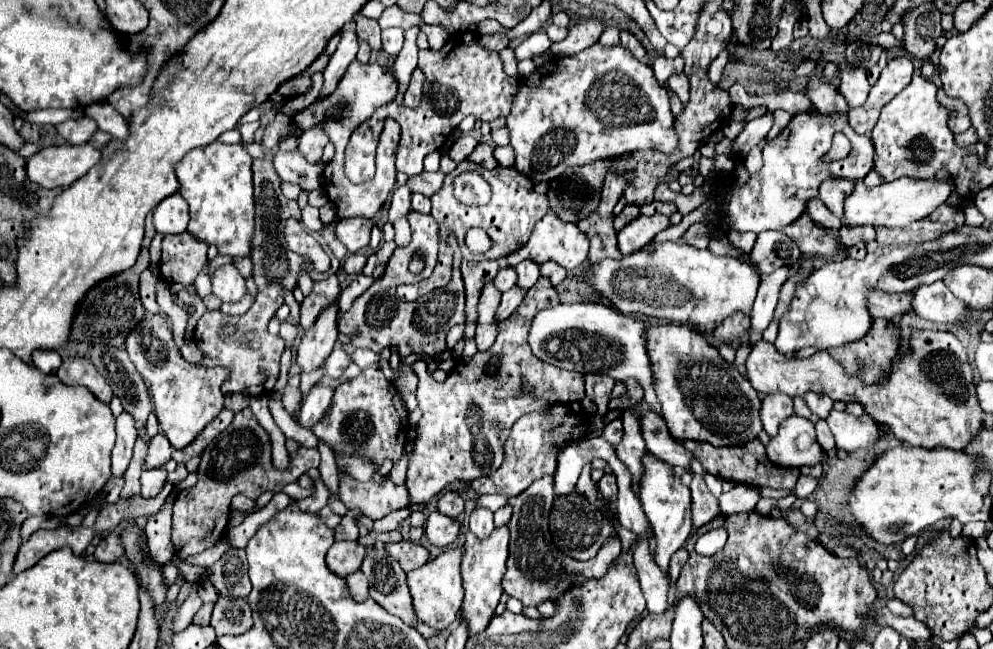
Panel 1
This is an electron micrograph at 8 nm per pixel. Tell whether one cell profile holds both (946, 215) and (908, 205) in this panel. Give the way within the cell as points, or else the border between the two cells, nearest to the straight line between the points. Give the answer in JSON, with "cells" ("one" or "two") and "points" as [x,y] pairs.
{"cells":"two","points":[[874,227],[907,227],[913,222],[926,218],[937,208],[946,204]]}

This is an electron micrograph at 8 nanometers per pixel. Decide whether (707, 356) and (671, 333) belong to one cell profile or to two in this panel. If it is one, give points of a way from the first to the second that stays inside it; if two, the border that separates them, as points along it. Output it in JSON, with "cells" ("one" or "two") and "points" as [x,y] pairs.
{"cells":"one","points":[[685,358]]}

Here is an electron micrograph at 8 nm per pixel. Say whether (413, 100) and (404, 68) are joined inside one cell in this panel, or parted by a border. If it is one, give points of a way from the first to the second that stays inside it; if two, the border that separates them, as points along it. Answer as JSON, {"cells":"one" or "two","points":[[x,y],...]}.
{"cells":"two","points":[[404,103],[404,94],[409,86],[413,72],[417,69]]}

